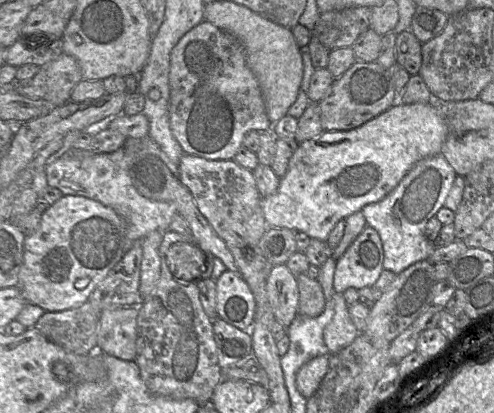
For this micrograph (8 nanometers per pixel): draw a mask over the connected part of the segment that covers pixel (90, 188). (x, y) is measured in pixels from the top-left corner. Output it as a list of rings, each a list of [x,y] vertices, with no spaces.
[[[123,147],[101,154],[71,148],[47,165],[45,174],[48,186],[59,189],[63,195],[83,196],[112,208],[127,222],[128,238],[132,243],[143,240],[152,231],[166,232],[172,217],[180,214],[203,249],[221,259],[228,270],[238,272],[226,243],[200,212],[189,189],[179,180],[179,171],[172,172],[158,157],[128,153]]]

